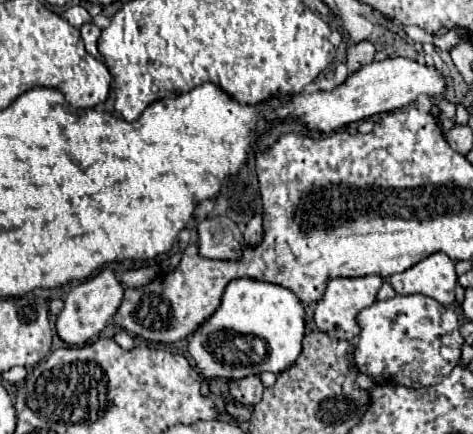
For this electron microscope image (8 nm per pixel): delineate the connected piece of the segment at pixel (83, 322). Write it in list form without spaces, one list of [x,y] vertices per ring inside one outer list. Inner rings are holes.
[[[103,269],[95,277],[75,285],[69,291],[69,295],[65,299],[65,307],[59,313],[57,323],[55,323],[59,337],[71,347],[83,347],[85,343],[89,343],[93,337],[97,337],[105,329],[107,321],[121,305],[121,299],[123,299],[123,287],[115,279],[115,273],[111,269]]]

